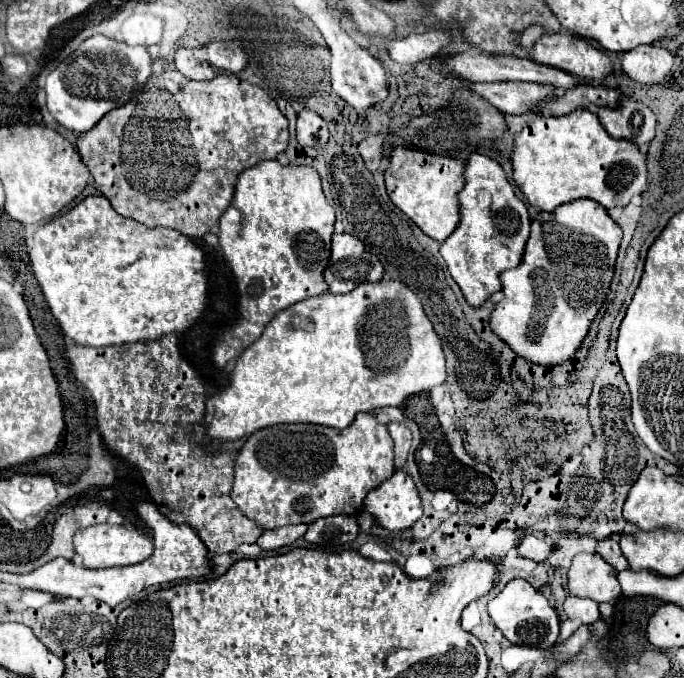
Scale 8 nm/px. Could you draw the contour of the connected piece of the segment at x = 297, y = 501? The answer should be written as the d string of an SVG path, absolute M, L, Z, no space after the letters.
M359 412L353 424L345 430L329 430L315 424L275 424L257 430L245 440L243 448L239 450L239 456L235 458L231 498L243 516L263 526L263 530L275 530L291 524L311 524L319 518L337 514L355 516L363 510L365 496L393 472L393 440L387 432L387 426L379 424L369 412Z

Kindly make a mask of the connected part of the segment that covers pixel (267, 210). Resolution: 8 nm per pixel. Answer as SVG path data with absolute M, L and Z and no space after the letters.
M263 160L253 168L241 172L241 176L237 178L235 196L229 208L219 218L219 242L225 260L229 262L237 278L241 310L237 326L223 332L213 350L213 360L219 368L223 368L231 358L235 358L241 346L253 344L277 312L327 290L323 282L323 270L331 254L333 224L335 210L327 202L321 188L321 176L313 166L283 166L277 160Z

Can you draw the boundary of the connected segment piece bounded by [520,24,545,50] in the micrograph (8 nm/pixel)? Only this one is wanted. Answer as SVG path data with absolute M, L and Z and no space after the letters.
M531 24L531 26L523 32L520 45L527 48L527 50L531 50L533 42L535 42L543 32L545 32L545 28L543 28L543 26L539 26L539 24Z

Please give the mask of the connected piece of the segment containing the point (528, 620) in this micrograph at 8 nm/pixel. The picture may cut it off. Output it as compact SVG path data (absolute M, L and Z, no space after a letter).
M515 578L507 582L507 586L489 602L489 616L493 618L495 626L517 646L531 646L531 648L549 648L555 646L559 638L559 616L549 600L533 588L527 580Z

